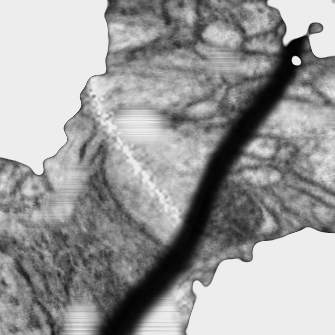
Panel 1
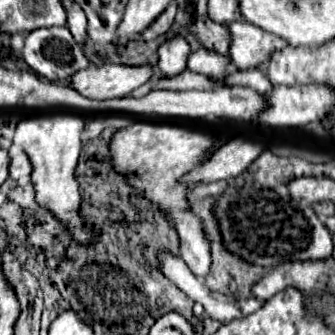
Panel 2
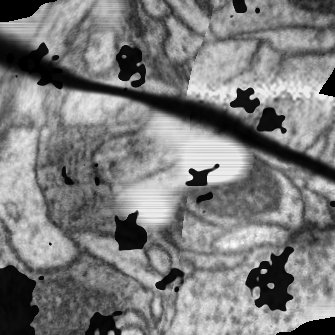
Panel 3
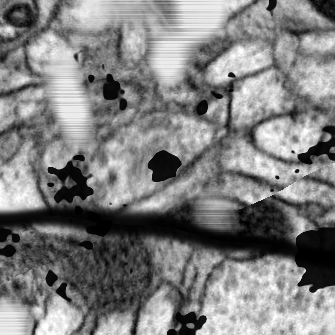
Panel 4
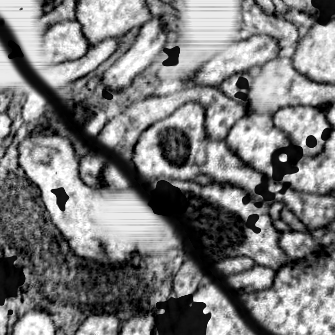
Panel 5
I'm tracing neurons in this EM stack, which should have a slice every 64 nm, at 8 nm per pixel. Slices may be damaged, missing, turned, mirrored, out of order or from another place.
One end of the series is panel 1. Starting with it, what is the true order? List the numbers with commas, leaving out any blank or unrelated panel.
1, 2, 3, 4, 5

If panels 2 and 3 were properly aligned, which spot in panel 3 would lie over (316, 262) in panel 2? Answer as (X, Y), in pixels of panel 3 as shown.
(287, 222)

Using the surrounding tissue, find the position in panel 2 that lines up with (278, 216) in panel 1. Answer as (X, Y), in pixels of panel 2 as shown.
(332, 233)

